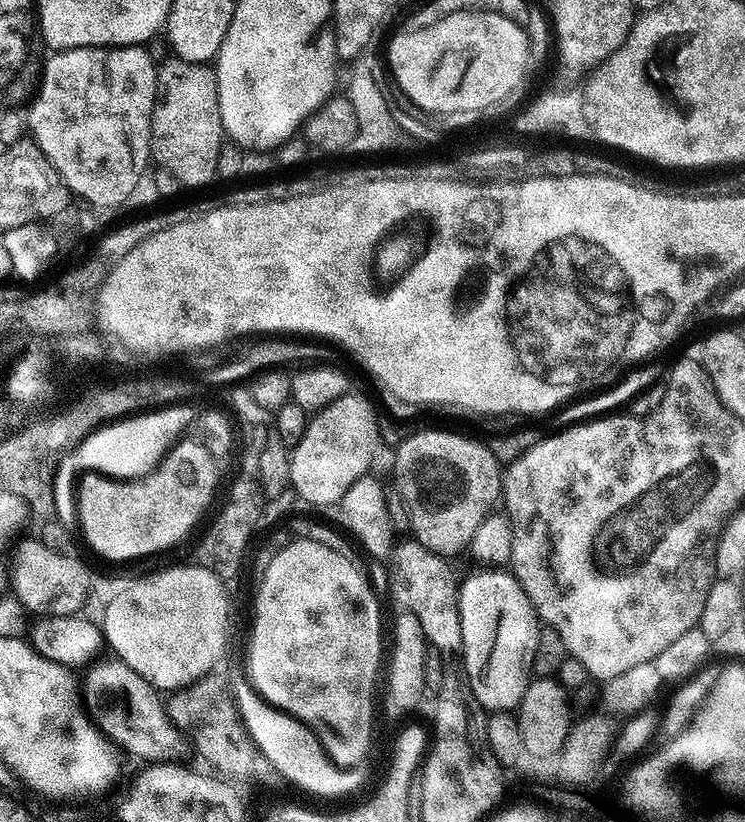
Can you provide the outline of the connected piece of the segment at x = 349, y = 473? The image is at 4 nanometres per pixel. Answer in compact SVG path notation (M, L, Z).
M349 394L330 402L321 412L315 413L309 419L302 438L290 452L290 488L297 492L308 504L336 504L344 499L346 490L358 482L358 478L369 475L372 459L376 456L376 447L381 447L378 412L372 409L372 404L364 396Z

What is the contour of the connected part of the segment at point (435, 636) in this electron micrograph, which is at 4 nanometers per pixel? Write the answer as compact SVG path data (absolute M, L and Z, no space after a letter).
M415 538L407 539L404 542L397 541L389 553L388 594L396 599L402 611L418 618L429 645L442 650L446 646L455 647L461 634L457 583L451 581L452 576L443 557L422 546Z

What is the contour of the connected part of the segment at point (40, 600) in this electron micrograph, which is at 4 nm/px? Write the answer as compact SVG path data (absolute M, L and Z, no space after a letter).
M39 538L24 540L12 552L11 591L30 613L71 616L79 613L88 596L92 580L88 568L76 554L60 552Z

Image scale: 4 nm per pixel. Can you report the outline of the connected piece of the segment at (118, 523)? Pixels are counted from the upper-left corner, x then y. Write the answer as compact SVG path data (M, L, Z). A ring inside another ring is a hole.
M184 444L184 448L176 448L176 452L172 452L168 464L164 464L164 468L156 472L156 476L148 476L148 480L141 484L115 484L110 476L103 476L100 480L96 480L96 476L88 476L88 480L78 480L78 528L84 531L89 546L105 561L110 562L114 556L132 556L132 552L148 552L148 548L161 548L163 544L168 544L168 540L176 540L176 536L180 536L180 532L184 532L188 524L198 522L198 514L200 508L204 508L204 500L208 500L208 492L212 492L212 464L208 464L208 456L204 456L204 451L196 448L196 444Z

